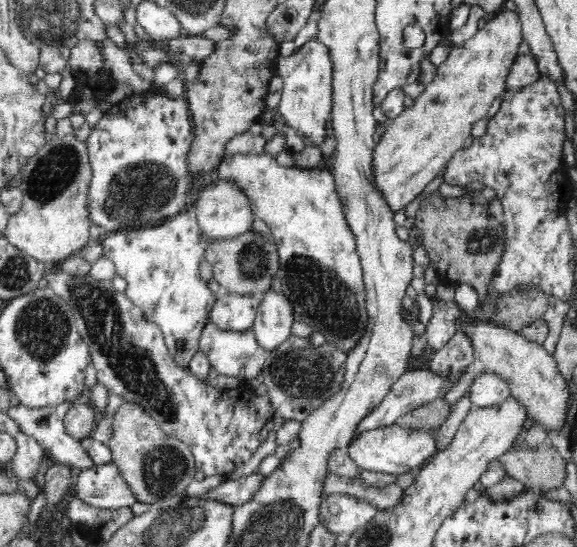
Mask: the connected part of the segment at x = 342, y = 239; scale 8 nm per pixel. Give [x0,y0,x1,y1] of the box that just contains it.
[215,153,371,354]

